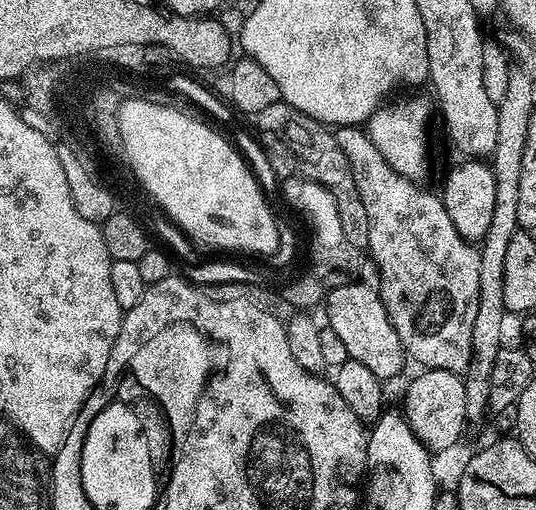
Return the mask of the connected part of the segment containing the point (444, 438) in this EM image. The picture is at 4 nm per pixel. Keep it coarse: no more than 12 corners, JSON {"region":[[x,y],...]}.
{"region":[[426,369],[406,389],[404,416],[427,450],[467,428],[465,383]]}

